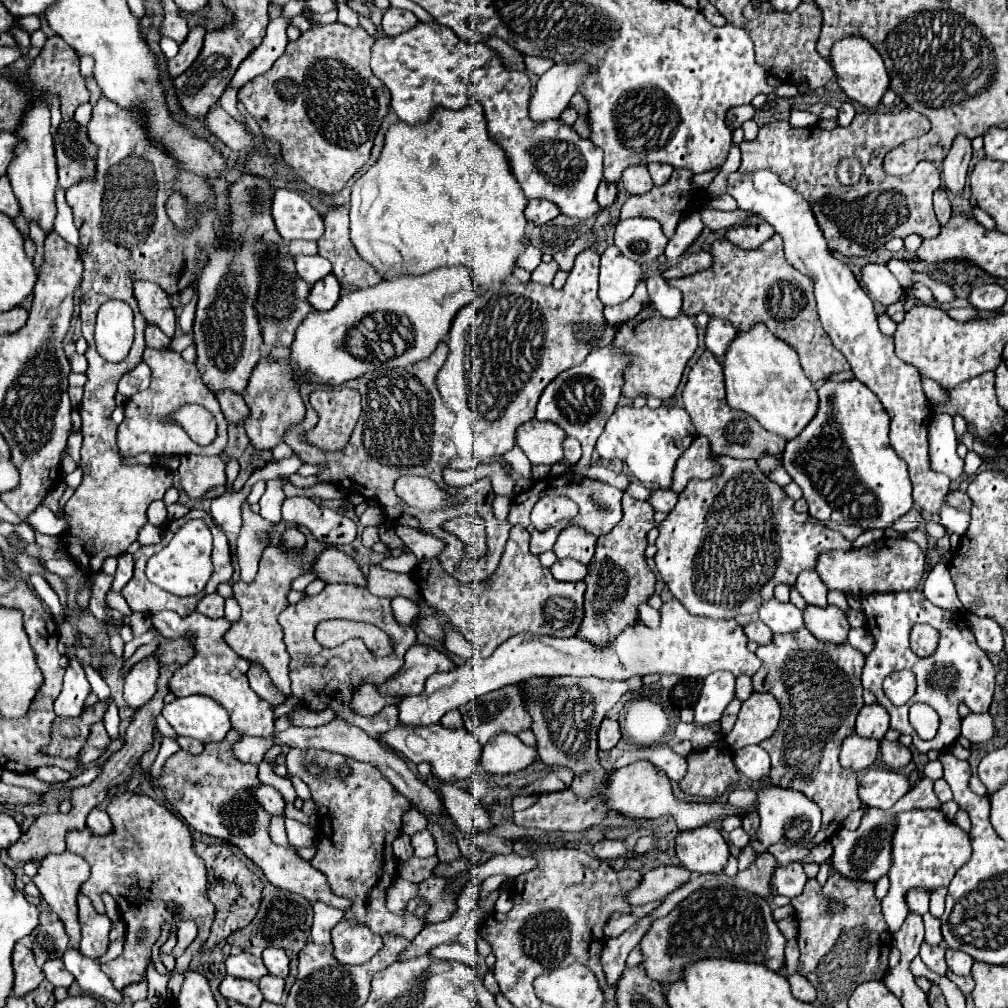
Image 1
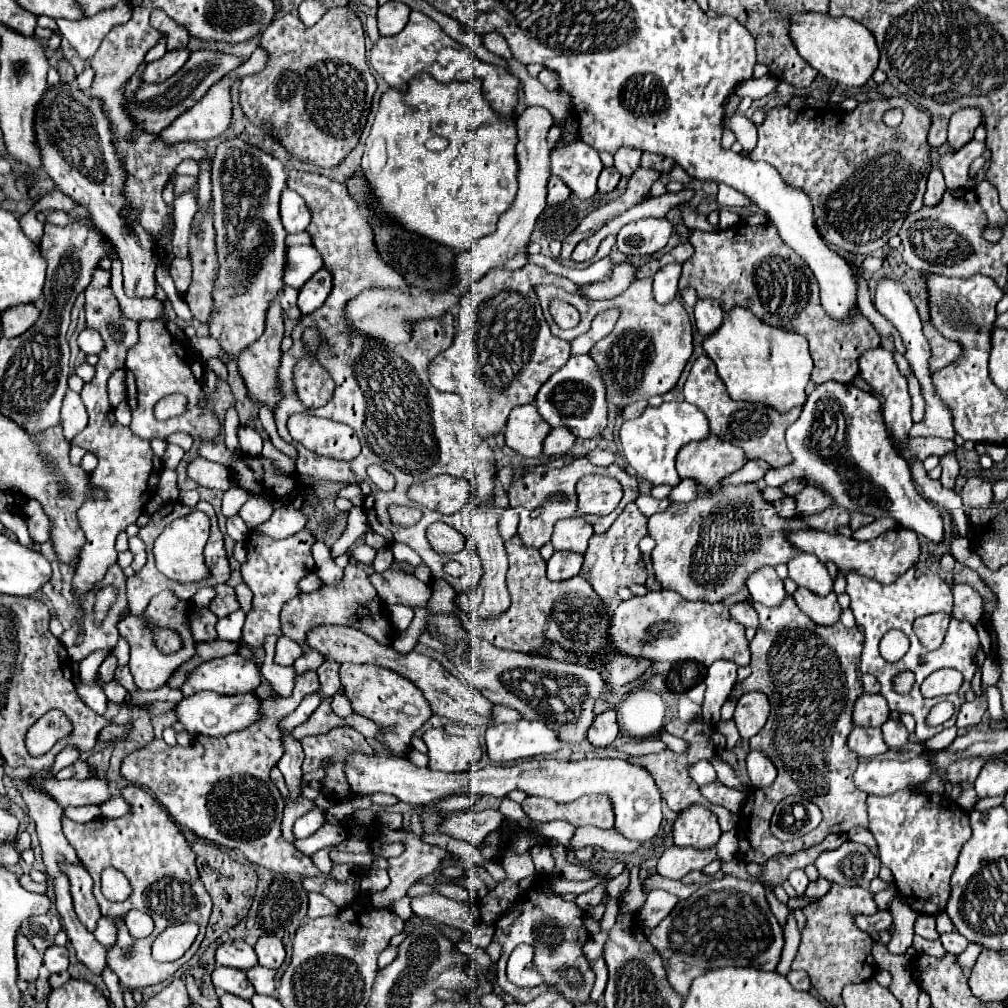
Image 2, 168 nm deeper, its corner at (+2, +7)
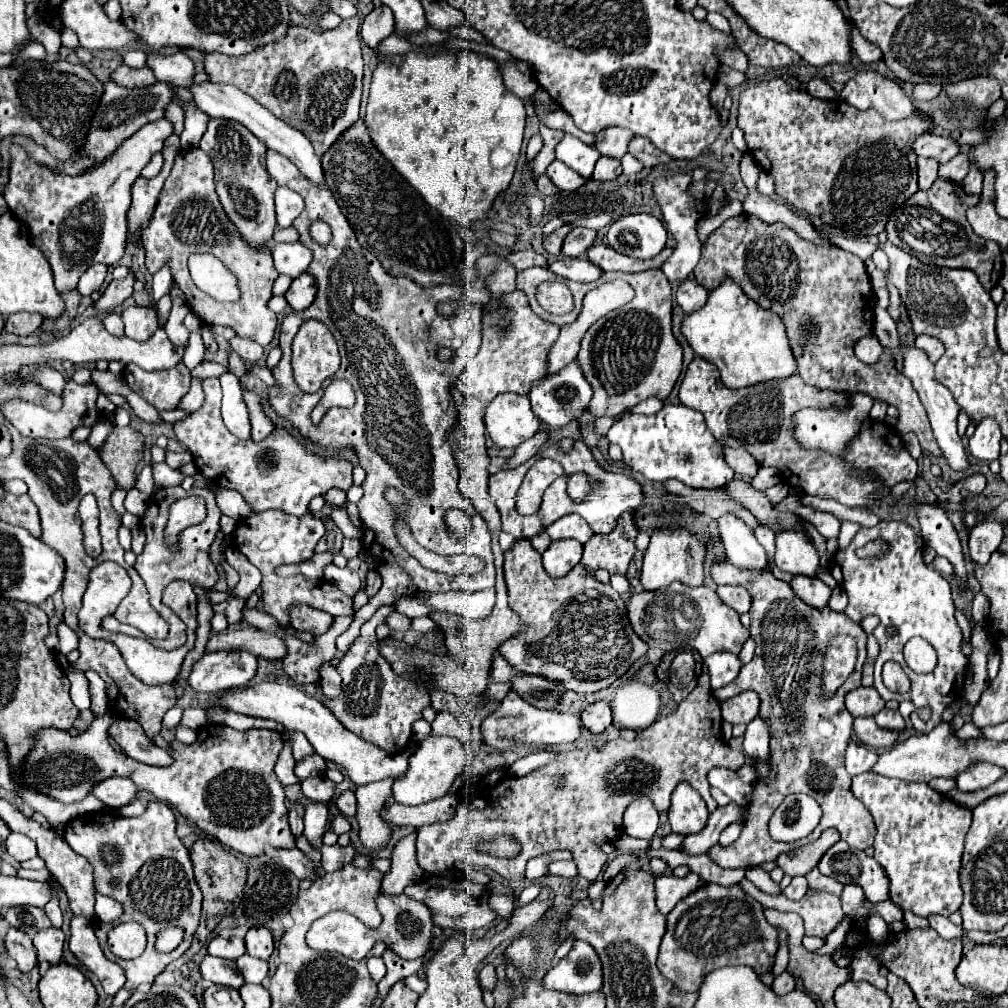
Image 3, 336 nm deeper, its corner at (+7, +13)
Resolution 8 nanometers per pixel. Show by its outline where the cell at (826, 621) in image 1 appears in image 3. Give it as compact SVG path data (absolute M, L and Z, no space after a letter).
M793 576L791 588L805 604L813 608L825 608L831 596L831 588L815 576Z

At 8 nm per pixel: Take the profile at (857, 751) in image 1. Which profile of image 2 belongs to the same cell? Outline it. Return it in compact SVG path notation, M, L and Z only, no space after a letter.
M854 726L846 742L848 742L848 748L862 758L878 756L878 754L884 754L888 750L888 746L882 740L880 728L858 728L858 726Z

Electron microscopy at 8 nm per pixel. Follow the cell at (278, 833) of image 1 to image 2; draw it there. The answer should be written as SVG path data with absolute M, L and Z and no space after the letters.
M325 822L312 836L306 839L294 840L296 850L300 850L302 854L310 856L316 851L327 846L335 846L347 838L347 832L344 826L333 825Z

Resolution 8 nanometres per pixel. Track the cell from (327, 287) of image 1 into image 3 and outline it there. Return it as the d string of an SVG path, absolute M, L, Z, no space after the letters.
M303 272L293 280L289 290L285 292L285 300L293 310L305 310L315 300L315 292L317 292L317 284L313 282L313 276Z

